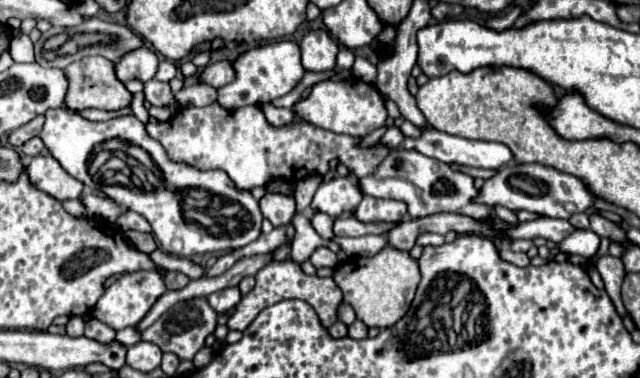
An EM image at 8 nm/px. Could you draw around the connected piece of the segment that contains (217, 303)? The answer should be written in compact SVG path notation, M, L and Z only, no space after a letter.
M225 288L225 290L211 294L207 300L217 314L225 314L225 312L231 312L239 304L241 292L239 292L239 288Z

